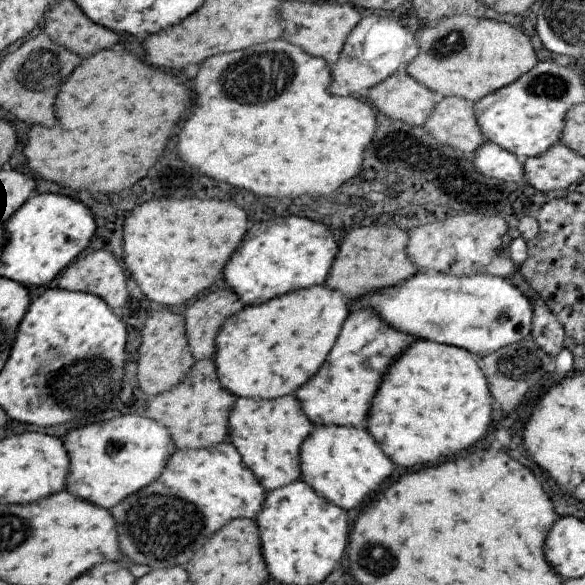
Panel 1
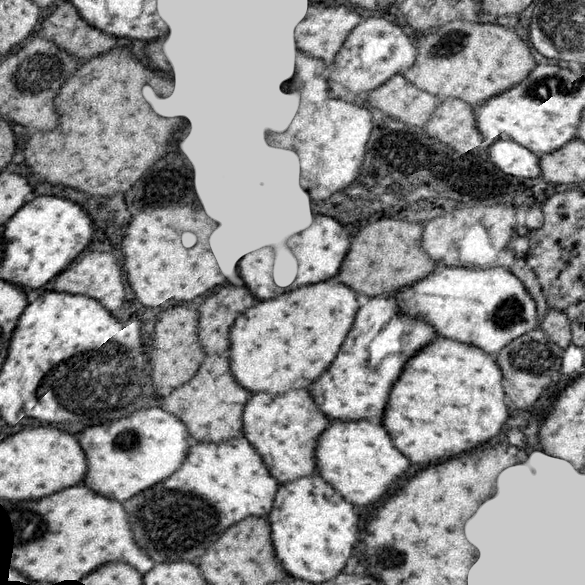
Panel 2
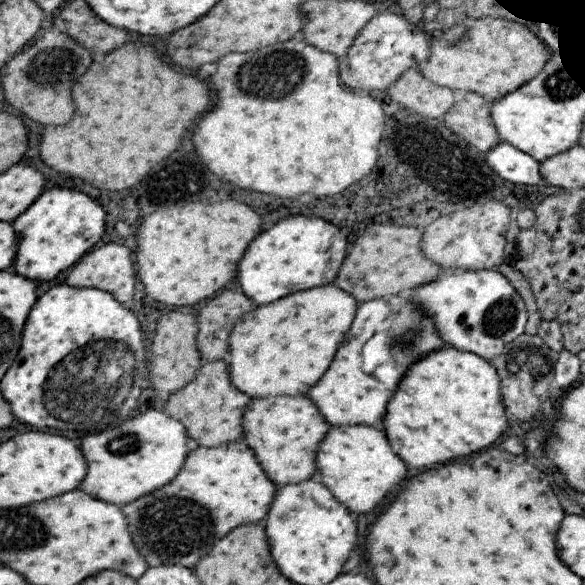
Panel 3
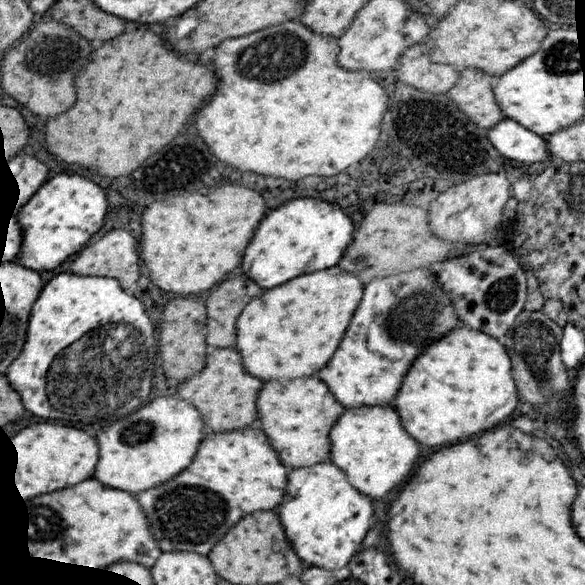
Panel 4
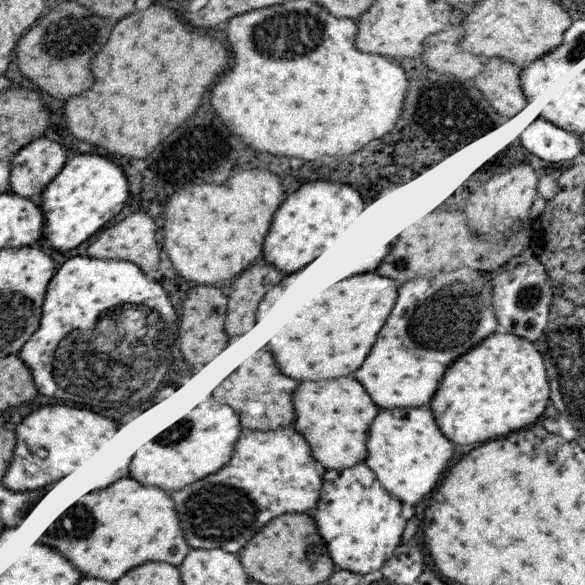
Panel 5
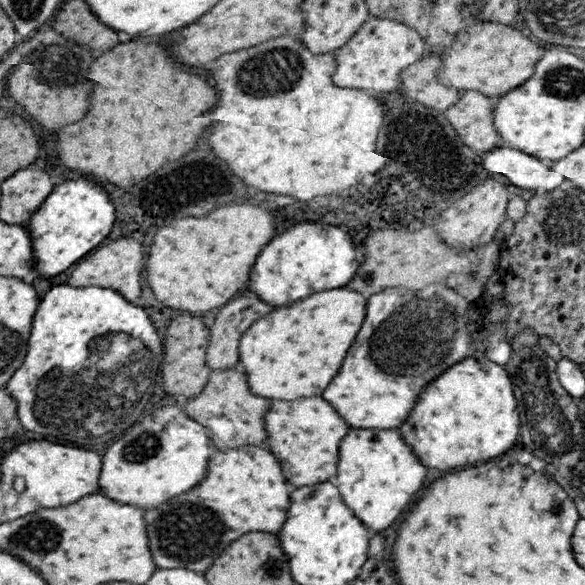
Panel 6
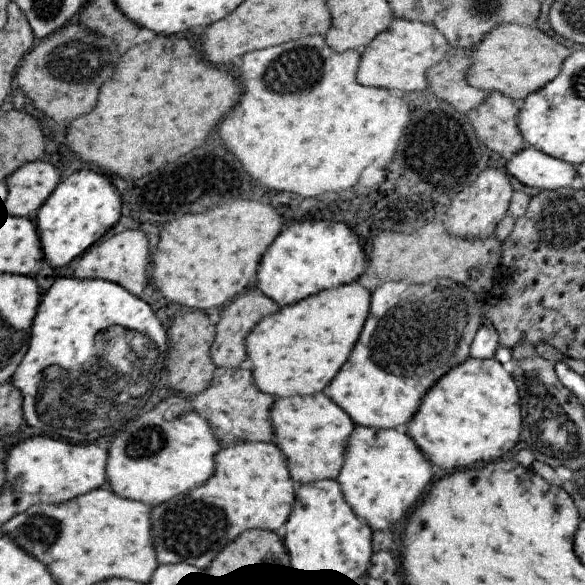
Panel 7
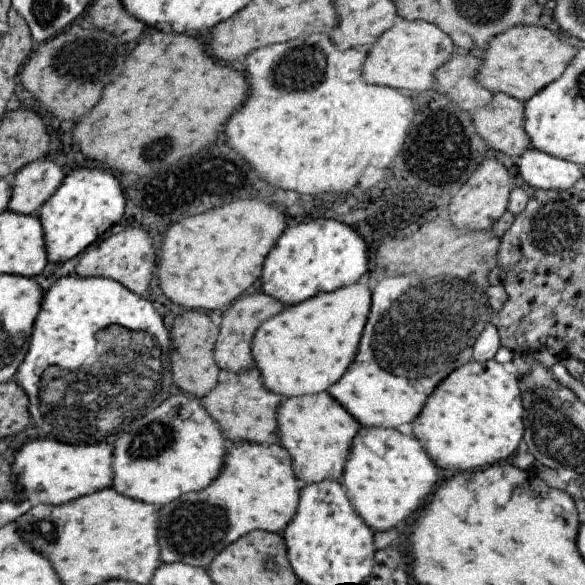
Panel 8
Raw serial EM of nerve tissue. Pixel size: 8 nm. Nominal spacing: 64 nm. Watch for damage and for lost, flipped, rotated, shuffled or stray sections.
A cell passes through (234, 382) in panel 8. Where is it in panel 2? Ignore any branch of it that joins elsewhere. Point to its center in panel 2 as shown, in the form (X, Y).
(210, 406)

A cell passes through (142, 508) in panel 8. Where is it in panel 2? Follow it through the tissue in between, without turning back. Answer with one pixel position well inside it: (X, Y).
(54, 539)

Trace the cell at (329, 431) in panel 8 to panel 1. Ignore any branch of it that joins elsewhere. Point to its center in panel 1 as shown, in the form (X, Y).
(269, 437)

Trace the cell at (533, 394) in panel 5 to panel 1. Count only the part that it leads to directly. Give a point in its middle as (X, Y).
(434, 402)

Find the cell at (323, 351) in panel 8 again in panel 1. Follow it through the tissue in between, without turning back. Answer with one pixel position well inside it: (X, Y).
(268, 351)

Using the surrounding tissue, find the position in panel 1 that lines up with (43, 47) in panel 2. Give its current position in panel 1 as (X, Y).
(51, 42)

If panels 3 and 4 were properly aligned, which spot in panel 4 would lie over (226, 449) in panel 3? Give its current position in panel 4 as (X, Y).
(232, 434)

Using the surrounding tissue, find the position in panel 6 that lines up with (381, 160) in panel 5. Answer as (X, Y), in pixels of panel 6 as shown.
(369, 202)

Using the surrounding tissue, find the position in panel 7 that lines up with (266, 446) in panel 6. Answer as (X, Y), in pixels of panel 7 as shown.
(267, 442)

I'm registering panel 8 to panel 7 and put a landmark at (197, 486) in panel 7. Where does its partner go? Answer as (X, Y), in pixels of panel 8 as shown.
(197, 486)

